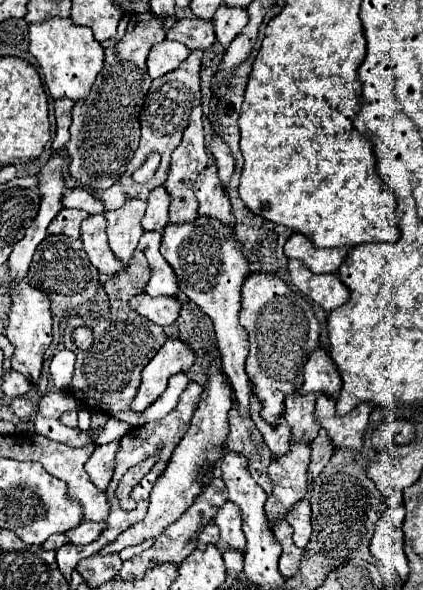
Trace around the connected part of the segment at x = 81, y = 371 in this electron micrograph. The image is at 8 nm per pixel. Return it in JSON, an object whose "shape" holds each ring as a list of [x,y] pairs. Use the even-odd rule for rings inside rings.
{"shape":[[[136,251],[128,269],[116,273],[106,281],[106,293],[110,299],[110,315],[104,319],[82,319],[70,317],[64,329],[64,347],[76,353],[76,371],[70,383],[72,395],[78,399],[82,407],[92,411],[102,411],[114,419],[126,421],[130,427],[144,425],[142,413],[132,413],[130,403],[134,401],[140,385],[140,373],[148,365],[148,361],[158,353],[158,349],[168,339],[164,329],[146,317],[140,317],[130,309],[128,299],[142,293],[150,279],[150,267],[142,251]],[[78,325],[88,325],[94,331],[94,345],[88,351],[80,351],[72,341],[72,331]]]}

